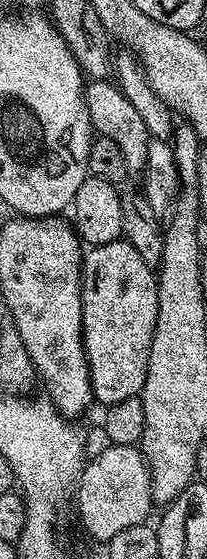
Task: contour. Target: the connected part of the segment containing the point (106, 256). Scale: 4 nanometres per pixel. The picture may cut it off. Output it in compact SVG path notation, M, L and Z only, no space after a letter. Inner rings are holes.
M127 239L111 241L105 245L91 246L84 253L84 264L82 266L82 280L80 283L80 294L82 295L82 327L84 328L84 354L88 360L88 370L90 371L90 383L92 384L92 396L97 402L101 401L101 406L107 407L114 403L122 403L122 399L139 397L146 383L146 371L148 370L148 360L150 359L150 347L154 339L154 331L158 323L158 287L156 282L157 274L148 266L148 261L131 245Z

